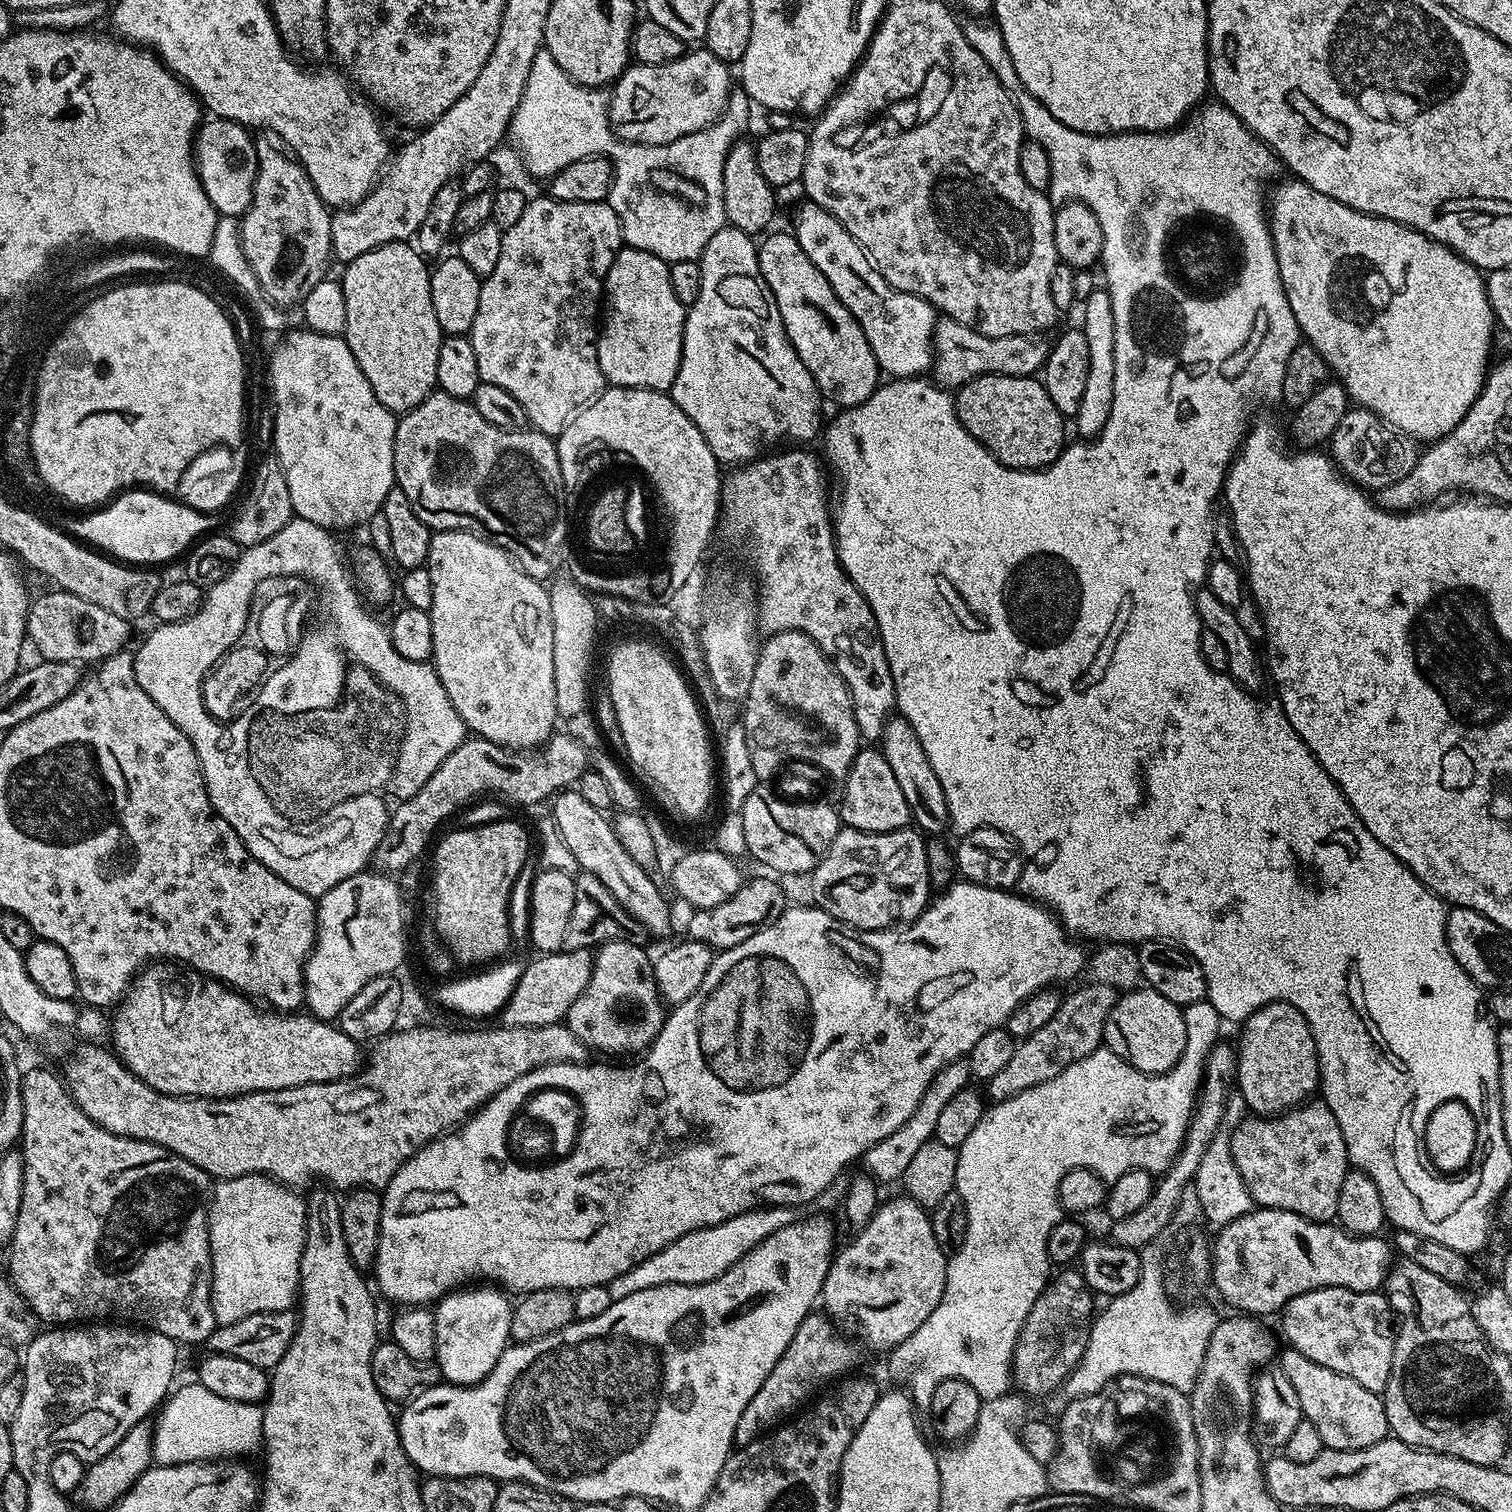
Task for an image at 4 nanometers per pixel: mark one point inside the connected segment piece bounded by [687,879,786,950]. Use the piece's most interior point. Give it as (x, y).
(758, 903)

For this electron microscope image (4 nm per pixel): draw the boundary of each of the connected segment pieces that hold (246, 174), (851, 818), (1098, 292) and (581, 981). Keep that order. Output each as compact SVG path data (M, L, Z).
M205 119L194 136L194 163L202 186L206 190L206 198L210 198L217 213L220 216L243 217L244 211L252 206L256 181L256 141L253 133L243 124L236 124L233 120Z
M861 747L860 753L854 758L854 762L848 771L848 777L843 780L844 793L840 796L838 811L840 819L849 828L857 828L860 832L893 832L899 828L909 827L912 815L910 806L906 806L906 797L894 778L894 770L890 770L890 762L875 747Z
M1095 288L1092 294L1082 304L1081 332L1086 337L1089 347L1089 373L1086 374L1085 392L1082 394L1078 414L1074 424L1083 439L1089 440L1098 436L1110 416L1114 402L1114 312L1107 289Z
M587 948L573 952L563 950L549 952L537 955L535 958L537 960L533 964L525 963L522 978L514 986L514 994L510 994L510 998L504 1003L504 1007L499 1013L499 1023L505 1028L533 1028L534 1026L550 1026L561 1023L567 1017L570 1006L574 1006L578 994L582 994L590 982L594 956Z

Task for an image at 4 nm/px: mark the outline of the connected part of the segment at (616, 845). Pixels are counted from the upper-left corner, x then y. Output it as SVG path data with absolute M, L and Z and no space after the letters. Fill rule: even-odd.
M579 790L561 791L551 801L551 804L550 819L556 824L562 842L566 842L566 846L570 846L570 854L574 854L579 871L589 872L598 877L602 886L606 886L606 890L610 890L610 894L614 894L614 898L618 898L618 902L636 919L637 925L643 928L644 924L645 930L653 932L656 936L666 935L668 932L668 904L664 901L659 886L651 880L650 872L643 869L619 842L618 834L613 828L613 821L605 813L594 810L594 806L590 806L590 802L586 802L586 798L582 798Z

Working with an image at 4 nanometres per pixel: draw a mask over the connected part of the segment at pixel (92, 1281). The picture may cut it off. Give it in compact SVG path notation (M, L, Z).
M32 1068L20 1077L22 1086L22 1114L24 1125L18 1141L19 1151L24 1157L24 1185L22 1206L18 1210L18 1226L10 1245L7 1275L12 1285L26 1298L37 1321L48 1326L72 1326L77 1322L127 1322L141 1329L161 1332L176 1341L177 1345L203 1345L218 1327L212 1309L212 1255L208 1233L208 1209L210 1207L210 1178L198 1166L186 1162L162 1146L110 1134L98 1126L74 1102L68 1086L59 1075L48 1068Z

